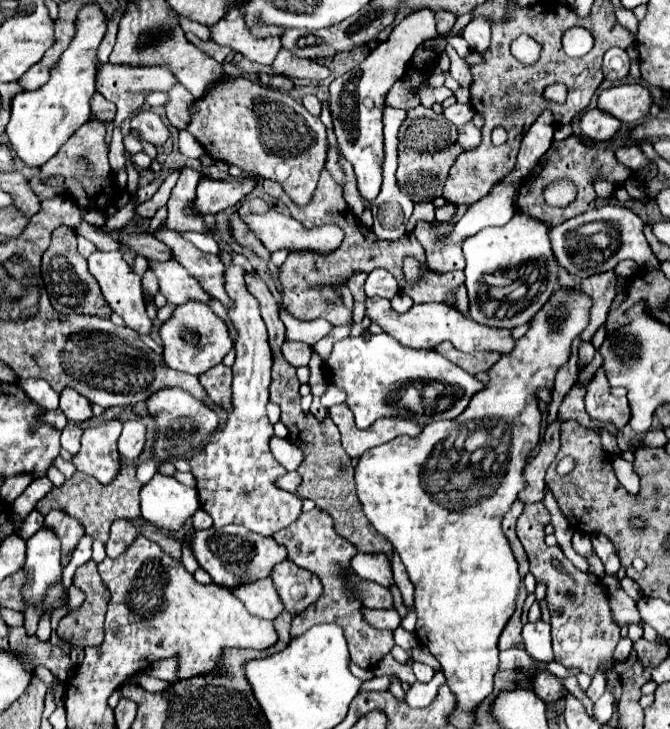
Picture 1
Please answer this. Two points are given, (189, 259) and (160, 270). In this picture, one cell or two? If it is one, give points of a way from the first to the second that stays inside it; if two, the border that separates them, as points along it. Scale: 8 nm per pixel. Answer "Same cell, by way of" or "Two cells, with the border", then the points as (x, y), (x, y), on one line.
Two cells, with the border (172, 260), (180, 263), (200, 283), (204, 291), (211, 295), (211, 298)

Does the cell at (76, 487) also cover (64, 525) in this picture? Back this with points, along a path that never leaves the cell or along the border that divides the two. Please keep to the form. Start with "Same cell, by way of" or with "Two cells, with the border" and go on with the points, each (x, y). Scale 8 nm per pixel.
Two cells, with the border (44, 516), (46, 516), (50, 511), (53, 510), (64, 511), (64, 513), (67, 513), (70, 517), (77, 519), (84, 526), (85, 533)

